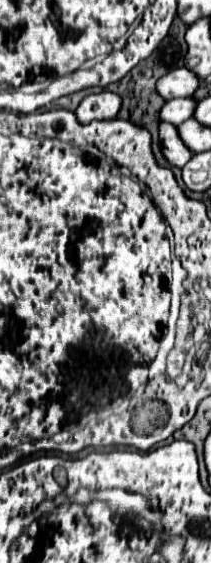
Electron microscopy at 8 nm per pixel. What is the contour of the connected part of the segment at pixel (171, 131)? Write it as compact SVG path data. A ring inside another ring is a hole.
M159 124L159 140L161 140L163 156L167 158L169 164L177 168L183 168L189 162L189 158L193 156L189 148L185 148L181 138L177 136L177 128L173 124Z

